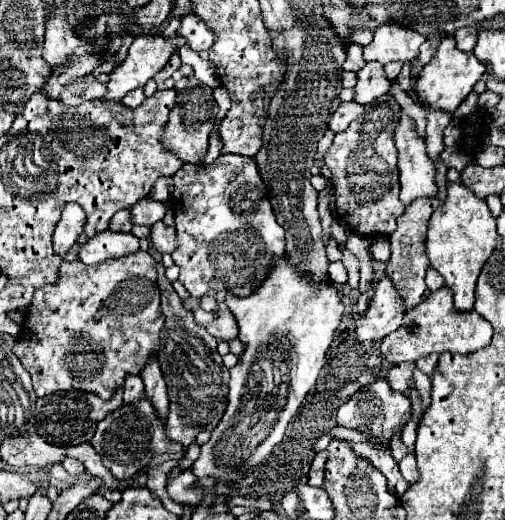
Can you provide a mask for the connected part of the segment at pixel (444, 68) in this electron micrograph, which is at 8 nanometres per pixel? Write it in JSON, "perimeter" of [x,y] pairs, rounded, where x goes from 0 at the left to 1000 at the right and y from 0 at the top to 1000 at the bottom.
{"perimeter":[[[881,65],[869,92],[865,92],[865,104],[853,112],[850,123],[838,127],[838,135],[826,146],[826,158],[822,158],[826,192],[838,208],[877,212],[877,215],[897,219],[960,138],[964,138],[960,123],[949,119],[937,100],[905,96],[901,81],[893,81],[893,69]]]}

